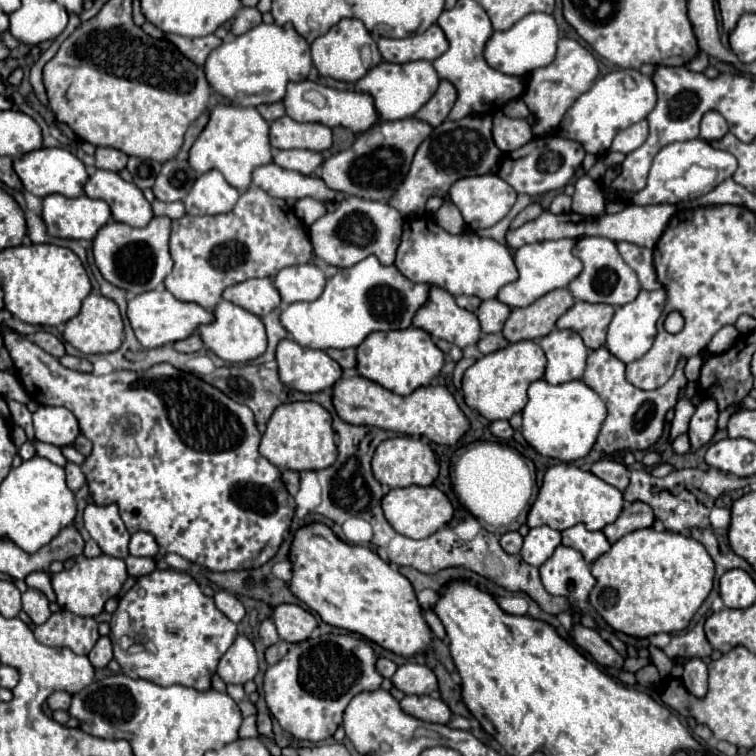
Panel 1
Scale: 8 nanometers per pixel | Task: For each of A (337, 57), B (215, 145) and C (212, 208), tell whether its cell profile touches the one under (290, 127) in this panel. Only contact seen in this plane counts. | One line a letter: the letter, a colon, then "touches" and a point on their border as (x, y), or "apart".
A: apart
B: touches (269, 138)
C: apart

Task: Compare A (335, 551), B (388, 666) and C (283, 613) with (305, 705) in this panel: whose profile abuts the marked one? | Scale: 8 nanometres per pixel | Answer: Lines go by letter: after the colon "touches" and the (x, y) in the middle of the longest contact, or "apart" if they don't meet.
A: touches (362, 636)
B: touches (376, 669)
C: touches (302, 641)

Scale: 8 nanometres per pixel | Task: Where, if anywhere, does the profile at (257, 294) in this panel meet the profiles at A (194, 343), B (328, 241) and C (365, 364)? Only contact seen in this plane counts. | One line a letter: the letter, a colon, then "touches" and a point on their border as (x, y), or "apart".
A: apart
B: apart
C: apart

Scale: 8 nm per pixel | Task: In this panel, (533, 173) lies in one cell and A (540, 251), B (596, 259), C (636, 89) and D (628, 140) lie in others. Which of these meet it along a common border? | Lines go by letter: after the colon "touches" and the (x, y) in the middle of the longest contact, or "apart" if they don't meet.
A: apart
B: apart
C: touches (572, 139)
D: apart

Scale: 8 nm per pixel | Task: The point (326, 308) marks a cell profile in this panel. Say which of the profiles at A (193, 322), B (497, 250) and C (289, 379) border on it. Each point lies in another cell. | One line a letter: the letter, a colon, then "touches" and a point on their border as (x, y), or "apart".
A: apart
B: touches (408, 277)
C: touches (305, 347)

